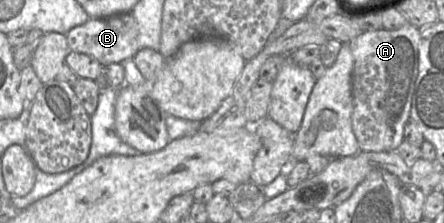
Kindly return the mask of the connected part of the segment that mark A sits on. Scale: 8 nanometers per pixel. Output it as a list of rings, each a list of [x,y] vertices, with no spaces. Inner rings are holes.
[[[407,23],[398,30],[363,32],[349,42],[354,58],[351,120],[360,151],[396,151],[403,142],[418,76],[420,40],[421,30]]]

